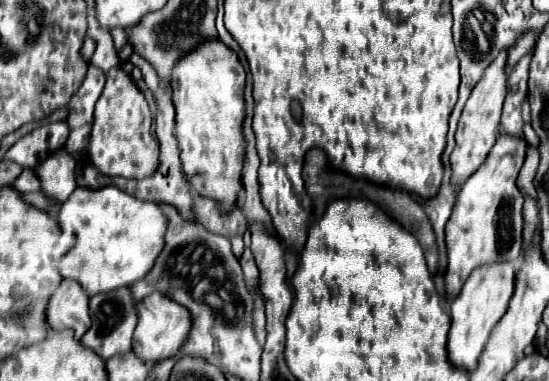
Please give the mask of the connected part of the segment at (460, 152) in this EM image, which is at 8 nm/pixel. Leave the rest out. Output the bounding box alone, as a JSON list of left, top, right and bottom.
[450,49,508,183]

